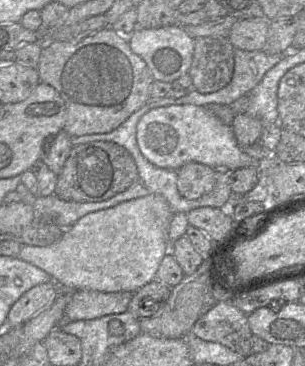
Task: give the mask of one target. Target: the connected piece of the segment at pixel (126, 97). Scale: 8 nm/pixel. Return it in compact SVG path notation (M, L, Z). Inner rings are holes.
M109 26L79 42L45 42L37 70L40 81L52 86L64 100L64 131L70 137L115 130L149 101L154 82L147 64L131 50L128 38Z

